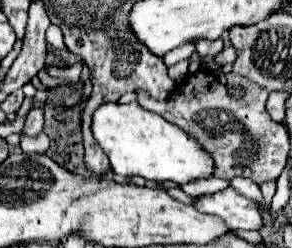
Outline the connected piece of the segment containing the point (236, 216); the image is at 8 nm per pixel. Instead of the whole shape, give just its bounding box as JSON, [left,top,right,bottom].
[195,188,263,230]

